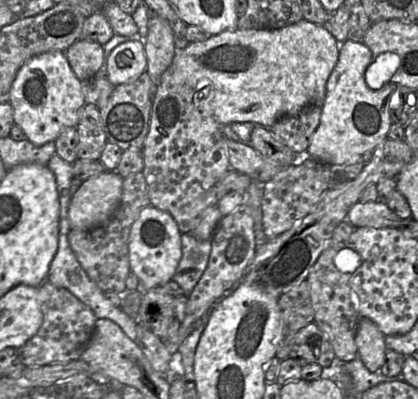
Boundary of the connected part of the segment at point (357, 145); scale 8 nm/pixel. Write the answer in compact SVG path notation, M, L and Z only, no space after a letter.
M345 40L339 49L338 60L327 83L320 123L307 149L310 158L331 167L344 167L362 161L366 151L373 151L387 139L392 125L389 102L400 86L387 83L380 89L371 89L365 82L365 70L372 53L362 41Z

